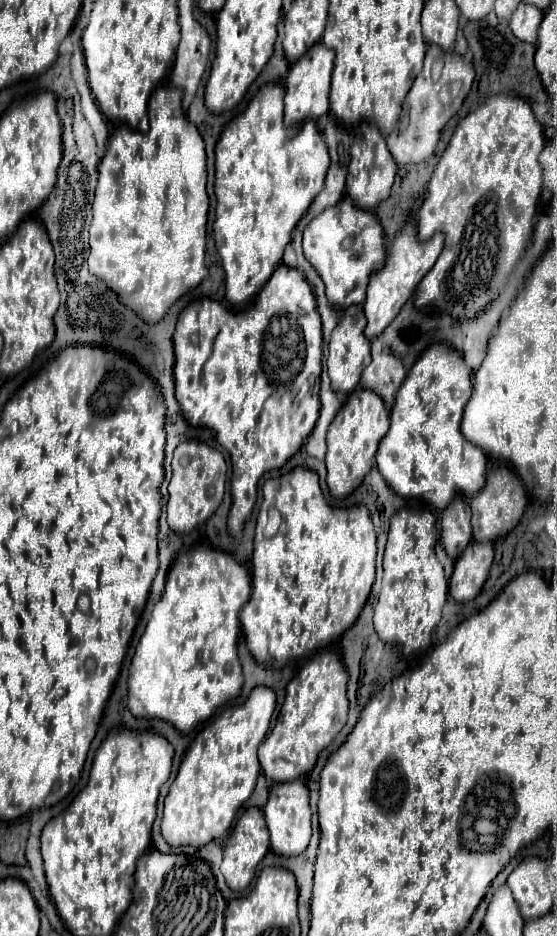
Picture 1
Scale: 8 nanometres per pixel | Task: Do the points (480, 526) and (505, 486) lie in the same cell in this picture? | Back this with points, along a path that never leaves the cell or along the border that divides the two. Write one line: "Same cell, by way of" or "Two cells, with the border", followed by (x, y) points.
Same cell, by way of (493, 506)

